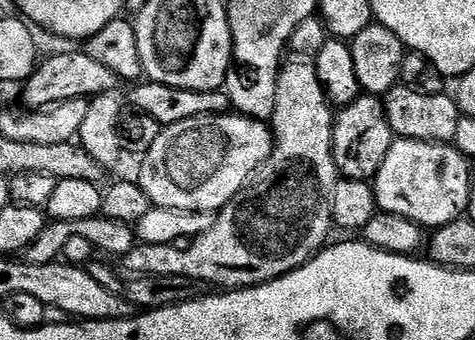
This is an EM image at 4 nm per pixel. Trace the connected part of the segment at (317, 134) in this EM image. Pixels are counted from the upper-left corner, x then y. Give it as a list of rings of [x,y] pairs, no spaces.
[[[294,58],[283,63],[278,72],[278,81],[276,82],[276,110],[272,117],[272,131],[274,133],[274,149],[269,158],[263,162],[262,167],[258,169],[257,178],[251,179],[250,183],[238,191],[235,196],[229,200],[226,205],[215,215],[212,230],[204,230],[204,234],[193,237],[192,246],[188,250],[180,250],[172,244],[143,244],[135,243],[134,248],[124,258],[125,271],[132,272],[136,276],[175,276],[176,278],[196,278],[202,280],[208,286],[219,284],[222,290],[237,290],[240,288],[255,288],[258,284],[267,284],[270,280],[280,278],[292,270],[296,270],[300,265],[305,264],[311,256],[315,255],[327,243],[326,235],[332,232],[332,221],[330,219],[330,192],[338,183],[340,177],[338,167],[334,161],[334,118],[330,99],[324,94],[320,86],[320,78],[316,74],[313,63],[306,58]]]

